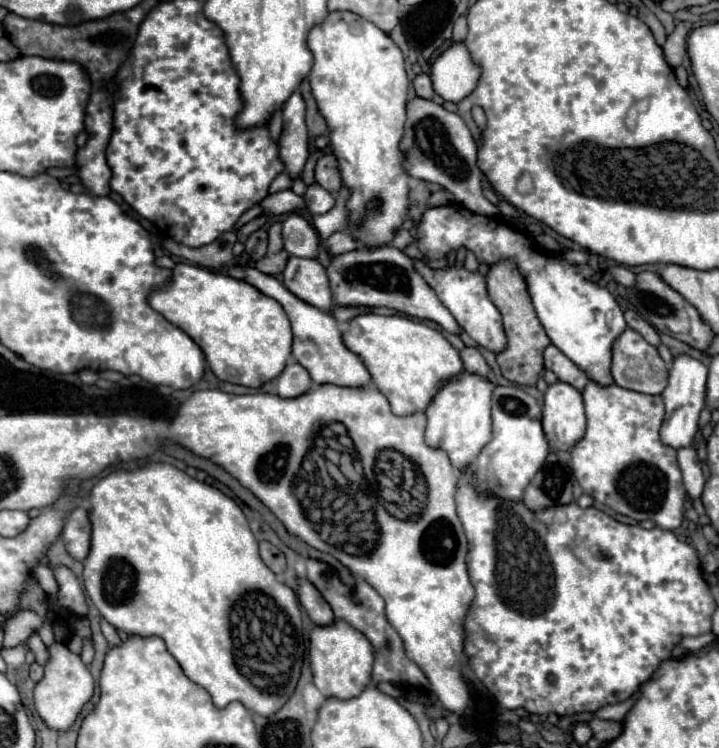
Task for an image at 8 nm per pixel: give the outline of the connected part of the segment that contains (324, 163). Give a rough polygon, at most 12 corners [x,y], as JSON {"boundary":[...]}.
{"boundary":[[333,154],[317,160],[315,180],[329,192],[341,188]]}

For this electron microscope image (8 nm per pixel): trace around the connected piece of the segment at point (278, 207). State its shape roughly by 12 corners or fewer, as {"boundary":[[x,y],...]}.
{"boundary":[[293,190],[267,194],[259,202],[265,216],[303,208]]}

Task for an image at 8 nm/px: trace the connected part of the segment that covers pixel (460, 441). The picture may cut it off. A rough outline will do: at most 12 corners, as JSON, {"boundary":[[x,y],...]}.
{"boundary":[[463,372],[427,408],[425,442],[465,470],[491,440],[495,384]]}

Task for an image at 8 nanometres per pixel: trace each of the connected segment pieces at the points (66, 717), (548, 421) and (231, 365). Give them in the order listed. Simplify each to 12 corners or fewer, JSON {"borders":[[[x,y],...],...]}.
{"borders":[[[53,644],[33,704],[49,730],[67,732],[95,692],[67,646]],[[565,382],[545,392],[541,426],[551,450],[585,434],[581,392]],[[179,262],[149,304],[225,382],[281,374],[283,306],[245,280]]]}

